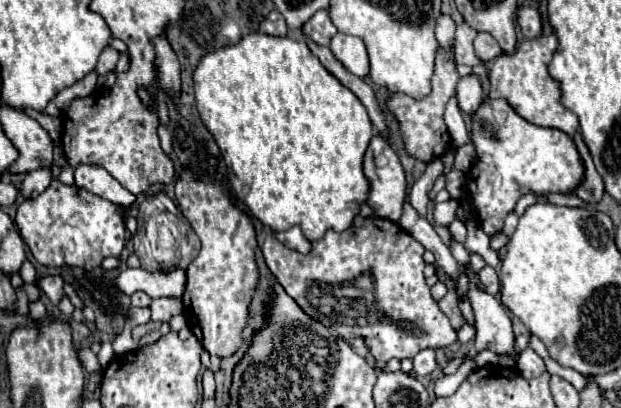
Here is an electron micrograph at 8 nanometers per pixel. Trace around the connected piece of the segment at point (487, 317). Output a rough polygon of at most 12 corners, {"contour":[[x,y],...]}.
{"contour":[[477,289],[467,295],[475,311],[475,347],[517,361],[511,319],[493,295]]}

